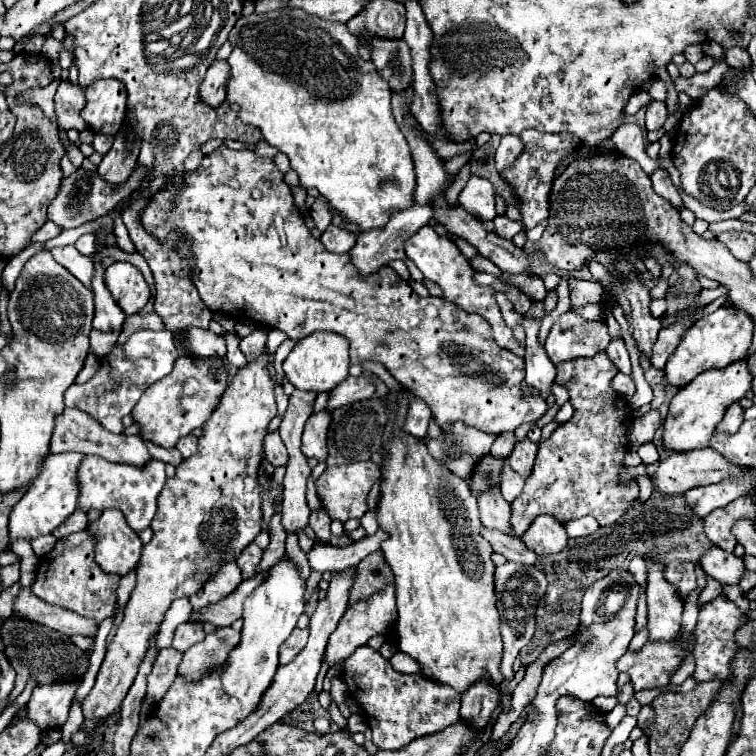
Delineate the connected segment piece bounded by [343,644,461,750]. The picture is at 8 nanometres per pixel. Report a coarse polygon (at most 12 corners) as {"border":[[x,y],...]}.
{"border":[[371,646],[343,662],[373,744],[397,750],[459,720],[461,694]]}

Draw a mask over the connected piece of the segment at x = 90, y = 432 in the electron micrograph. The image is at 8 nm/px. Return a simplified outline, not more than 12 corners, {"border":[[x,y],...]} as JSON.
{"border":[[79,408],[55,418],[51,454],[143,466],[139,436],[113,434]]}

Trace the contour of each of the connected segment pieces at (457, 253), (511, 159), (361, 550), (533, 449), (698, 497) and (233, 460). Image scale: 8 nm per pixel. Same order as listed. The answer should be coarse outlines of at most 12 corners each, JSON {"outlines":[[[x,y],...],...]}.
{"outlines":[[[431,226],[407,242],[407,258],[443,300],[489,320],[493,340],[518,356],[491,286],[449,236]],[[503,136],[495,152],[499,172],[513,166],[521,154],[519,136]],[[373,536],[335,548],[315,544],[307,552],[311,570],[341,572],[379,550],[387,538]],[[529,438],[515,444],[509,466],[521,478],[529,478],[537,444]],[[723,480],[684,495],[699,518],[733,502],[755,484]],[[267,354],[157,498],[137,586],[81,704],[121,706],[177,598],[261,532]]]}

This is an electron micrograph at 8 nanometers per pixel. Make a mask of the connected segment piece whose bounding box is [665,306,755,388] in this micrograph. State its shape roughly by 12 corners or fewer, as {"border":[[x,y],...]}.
{"border":[[721,306],[685,332],[665,366],[681,388],[741,360],[753,318]]}

